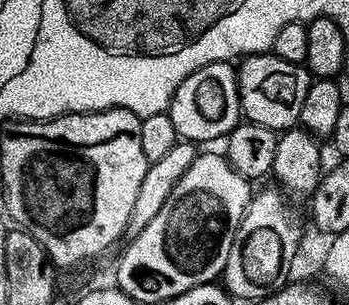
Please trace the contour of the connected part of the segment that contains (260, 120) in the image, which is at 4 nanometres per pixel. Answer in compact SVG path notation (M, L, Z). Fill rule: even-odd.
M266 53L242 58L236 72L241 114L248 122L266 126L276 133L288 131L290 127L300 124L303 100L307 97L307 89L311 82L306 66L283 61L275 54Z

